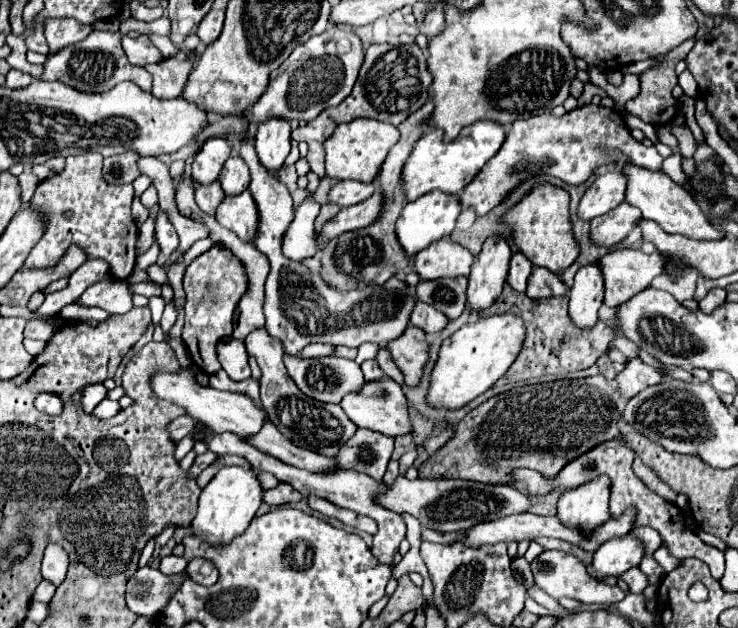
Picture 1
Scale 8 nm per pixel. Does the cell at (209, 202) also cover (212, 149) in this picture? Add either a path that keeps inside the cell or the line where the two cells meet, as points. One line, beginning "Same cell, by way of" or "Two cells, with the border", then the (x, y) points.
Two cells, with the border (191, 179), (195, 179), (196, 183), (202, 185), (211, 185), (212, 183), (214, 183), (216, 179), (218, 179)

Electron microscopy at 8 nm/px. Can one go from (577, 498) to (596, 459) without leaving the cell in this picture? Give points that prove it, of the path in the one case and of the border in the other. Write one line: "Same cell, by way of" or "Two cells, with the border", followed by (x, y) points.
Two cells, with the border (564, 491), (578, 488), (581, 484), (586, 484), (597, 476), (607, 475), (608, 479), (610, 479), (611, 519)

